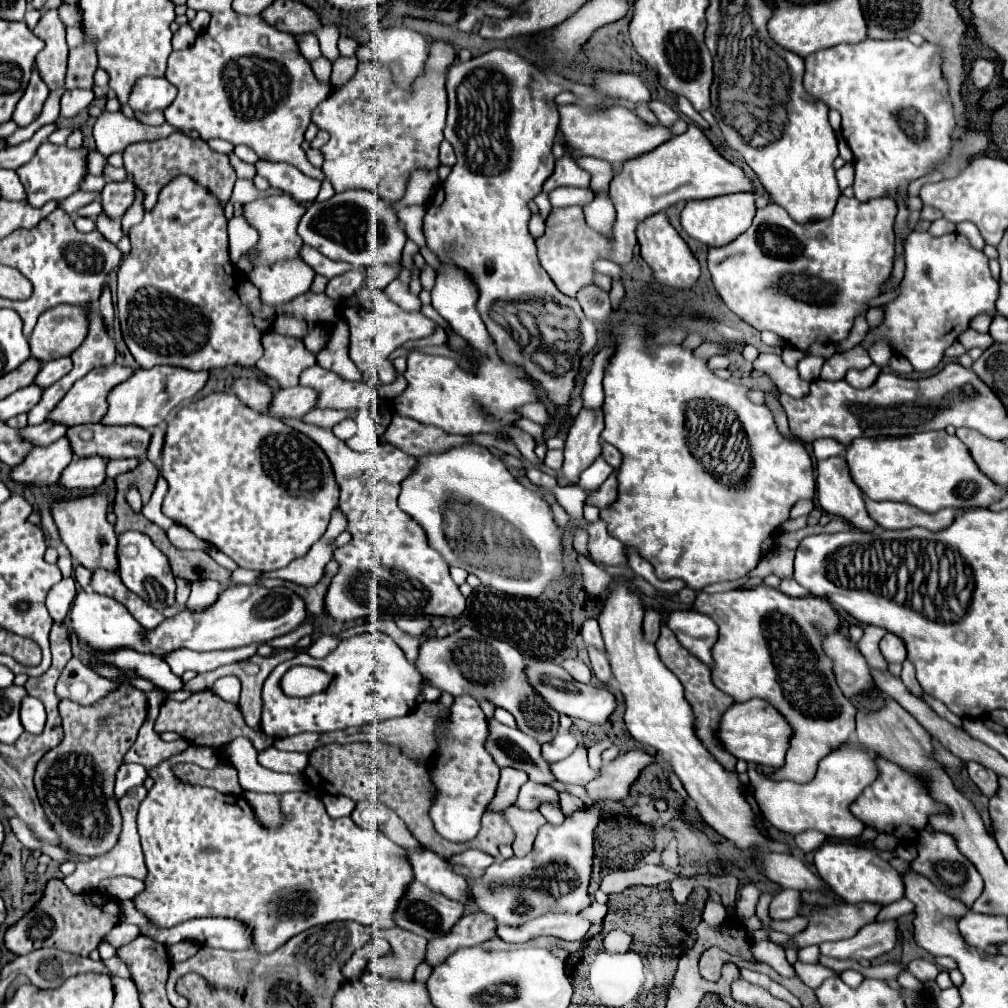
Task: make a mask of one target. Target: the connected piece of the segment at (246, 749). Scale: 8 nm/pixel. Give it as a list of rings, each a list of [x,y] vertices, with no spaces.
[[[234,739],[226,749],[224,755],[232,761],[238,771],[238,779],[244,791],[256,793],[286,793],[286,791],[306,791],[308,781],[300,775],[290,773],[276,773],[258,763],[258,753],[248,739]]]

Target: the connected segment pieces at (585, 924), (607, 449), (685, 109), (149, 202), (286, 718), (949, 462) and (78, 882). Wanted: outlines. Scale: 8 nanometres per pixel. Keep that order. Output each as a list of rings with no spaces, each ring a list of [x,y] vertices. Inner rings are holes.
[[[546,913],[520,927],[508,927],[508,925],[502,927],[500,925],[498,937],[504,939],[506,943],[526,943],[538,935],[552,935],[552,937],[560,937],[566,941],[574,941],[574,939],[582,939],[588,933],[590,925],[592,923],[582,915]]]
[[[604,443],[602,446],[601,456],[609,463],[614,469],[618,469],[622,463],[622,455],[613,445]]]
[[[678,97],[678,107],[680,107],[680,113],[684,113],[686,117],[690,117],[696,125],[700,125],[702,129],[708,129],[708,123],[702,119],[702,115],[690,105],[690,101],[688,99],[684,99],[684,97]]]
[[[172,133],[166,139],[158,139],[158,141],[142,141],[128,145],[124,151],[124,169],[130,171],[132,175],[134,171],[140,171],[136,183],[146,195],[144,197],[146,209],[150,209],[156,203],[160,187],[164,187],[164,183],[172,181],[176,175],[190,175],[192,179],[208,187],[220,199],[222,205],[228,203],[228,197],[232,195],[232,187],[236,181],[236,173],[228,163],[226,155],[212,151],[208,143],[204,143],[202,139],[190,139],[188,135],[180,135],[180,133]]]
[[[372,631],[344,639],[324,659],[314,659],[306,651],[290,661],[280,663],[264,683],[262,689],[262,731],[274,739],[298,735],[304,731],[338,731],[346,727],[362,727],[366,723],[380,723],[392,717],[408,715],[416,709],[416,695],[420,691],[422,675],[412,667],[400,647],[384,633]],[[366,635],[366,637],[364,637]],[[294,665],[308,665],[324,669],[332,675],[328,689],[310,697],[288,697],[280,689],[282,675]]]
[[[946,431],[916,433],[914,437],[856,439],[848,447],[844,457],[850,465],[850,473],[852,473],[854,483],[874,501],[900,501],[900,503],[914,505],[926,513],[936,513],[944,507],[956,507],[956,509],[988,507],[1006,495],[1006,487],[996,485],[988,475],[984,475],[978,469],[978,465],[972,461],[968,447],[958,437],[952,437]]]
[[[143,786],[132,788],[118,801],[118,807],[120,807],[120,813],[122,813],[122,833],[120,833],[120,839],[118,839],[118,845],[108,851],[106,855],[102,857],[96,857],[96,859],[90,859],[88,863],[78,863],[76,865],[76,871],[68,877],[64,877],[64,883],[70,891],[92,891],[96,889],[96,885],[100,883],[100,879],[106,879],[106,877],[112,877],[112,875],[128,875],[128,877],[136,877],[136,879],[144,879],[146,875],[146,865],[144,865],[144,855],[142,855],[142,847],[140,847],[140,837],[138,837],[138,829],[136,829],[136,813],[138,813],[138,805],[142,803],[142,799],[146,797],[148,790]]]

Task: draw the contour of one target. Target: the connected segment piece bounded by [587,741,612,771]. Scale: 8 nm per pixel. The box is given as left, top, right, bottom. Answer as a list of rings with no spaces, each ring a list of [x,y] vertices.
[[[600,741],[595,743],[587,749],[589,765],[594,767],[594,770],[598,771],[602,766],[601,754],[604,749],[608,749],[612,743],[610,741]]]

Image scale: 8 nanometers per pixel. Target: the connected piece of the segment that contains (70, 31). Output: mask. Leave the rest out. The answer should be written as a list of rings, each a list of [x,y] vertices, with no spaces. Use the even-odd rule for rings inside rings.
[[[68,27],[66,29],[66,41],[68,41],[68,47],[78,47],[84,43],[84,37],[82,37],[82,31],[80,27]]]

